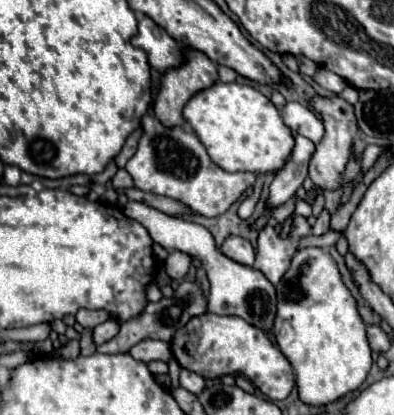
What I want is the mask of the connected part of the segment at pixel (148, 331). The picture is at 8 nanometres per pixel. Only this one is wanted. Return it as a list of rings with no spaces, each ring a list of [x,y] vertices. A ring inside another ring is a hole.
[[[183,281],[179,283],[179,287],[175,289],[173,297],[163,297],[157,303],[147,303],[143,307],[143,311],[139,313],[139,317],[131,317],[125,323],[121,323],[121,331],[117,337],[113,337],[111,341],[103,343],[97,347],[99,353],[127,353],[135,343],[143,341],[143,339],[159,339],[159,341],[171,341],[173,333],[183,327],[191,317],[195,315],[203,315],[207,311],[207,299],[203,295],[203,289],[199,285],[199,281]]]

